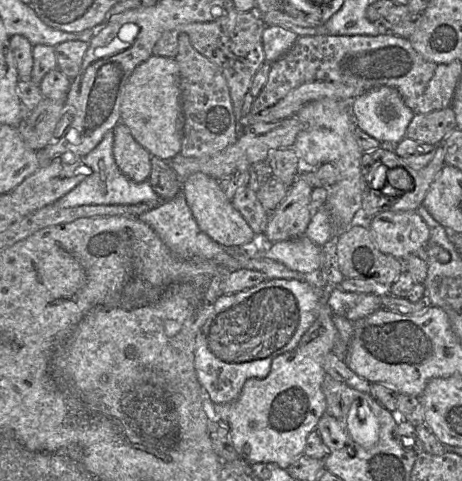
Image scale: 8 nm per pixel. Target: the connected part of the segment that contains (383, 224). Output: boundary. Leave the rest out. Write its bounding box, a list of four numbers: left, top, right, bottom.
[369,211,430,260]

